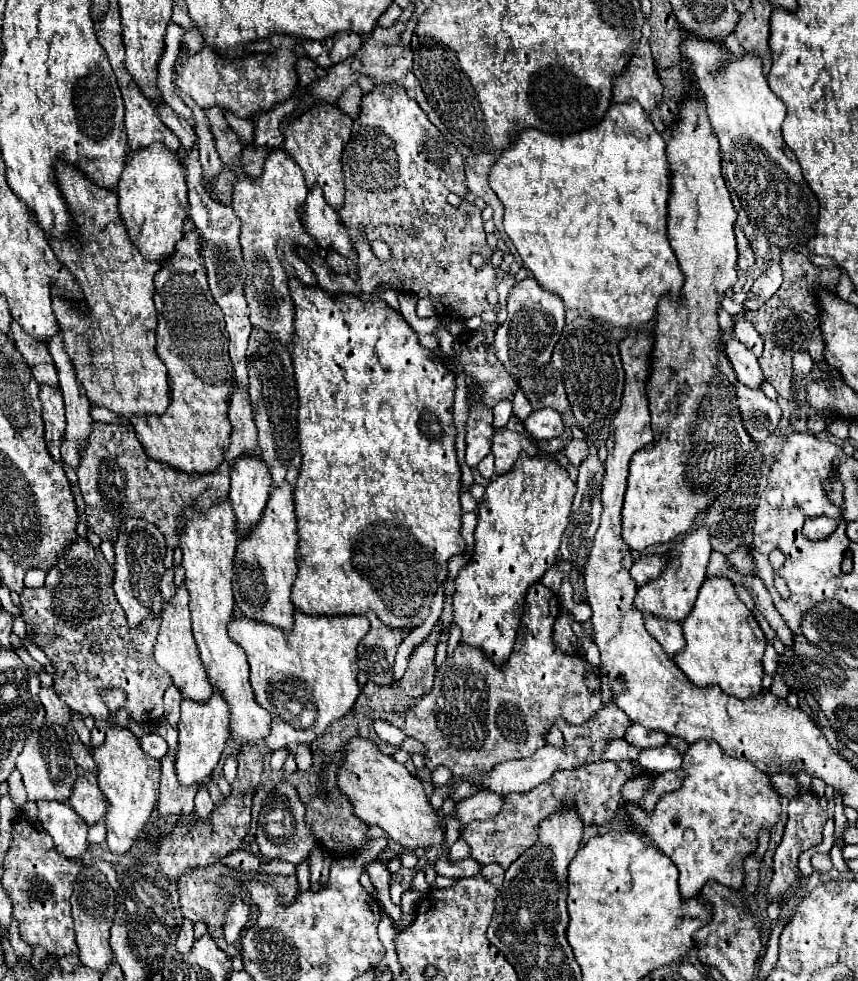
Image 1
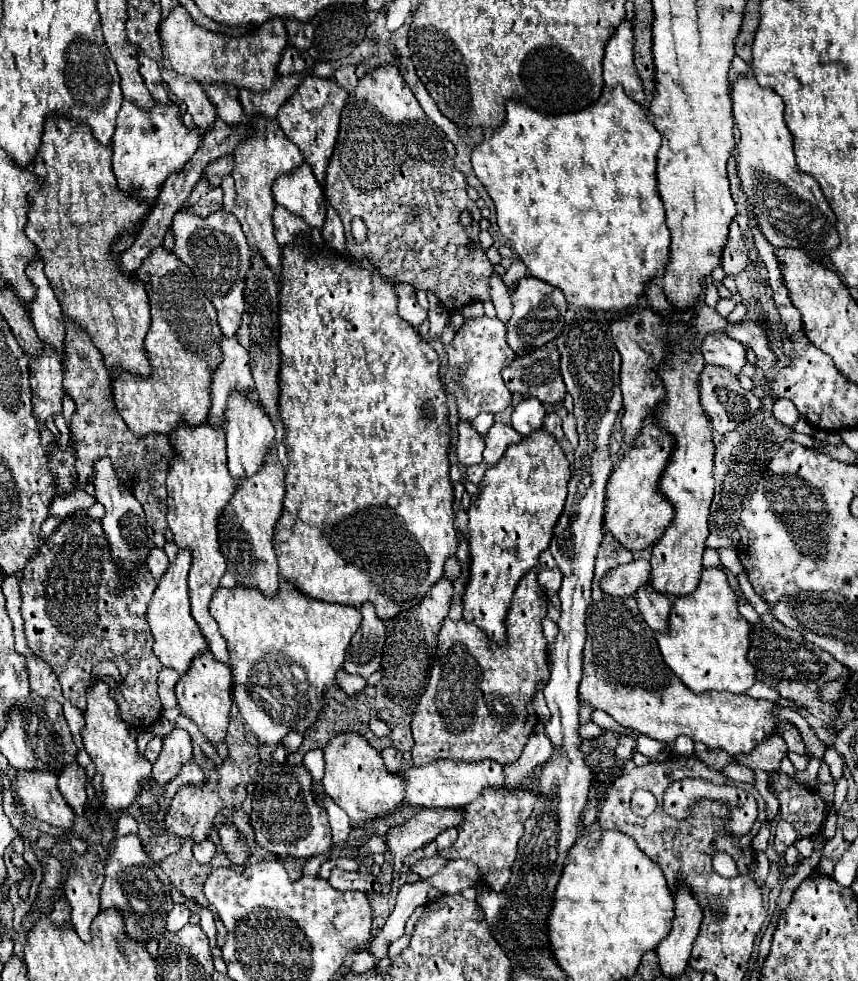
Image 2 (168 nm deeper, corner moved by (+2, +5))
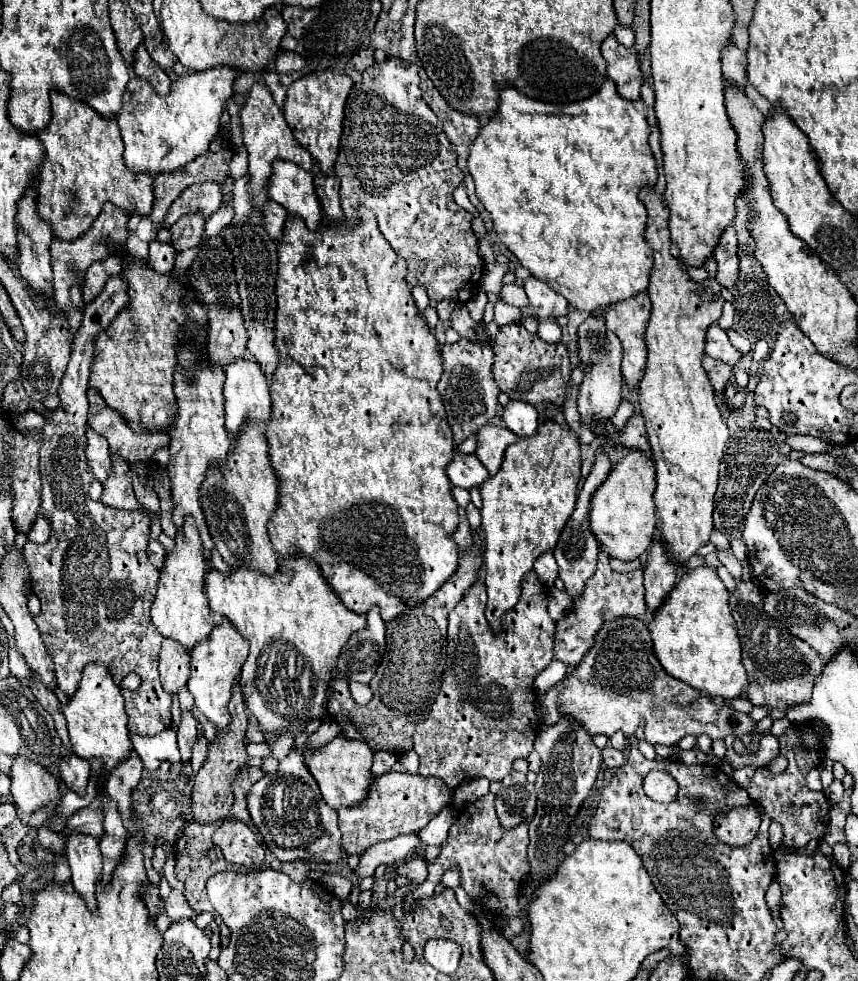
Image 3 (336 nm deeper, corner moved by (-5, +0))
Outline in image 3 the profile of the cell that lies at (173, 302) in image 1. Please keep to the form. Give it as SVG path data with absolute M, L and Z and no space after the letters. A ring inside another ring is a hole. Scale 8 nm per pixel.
M126 258L122 280L128 284L128 306L94 342L90 388L98 390L104 402L118 410L136 432L168 430L176 418L172 376L180 370L176 358L178 332L186 330L192 338L204 338L208 308L198 304L196 294L178 282L154 272L146 260Z

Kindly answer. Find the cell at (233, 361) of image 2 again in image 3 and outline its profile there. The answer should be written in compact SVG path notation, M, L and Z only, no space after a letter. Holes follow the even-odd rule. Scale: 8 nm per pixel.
M212 306L208 310L208 352L210 352L210 360L212 362L220 362L222 366L230 364L232 360L236 358L242 358L246 356L246 340L248 340L248 334L246 334L246 328L244 328L244 318L240 314L240 310L236 306Z

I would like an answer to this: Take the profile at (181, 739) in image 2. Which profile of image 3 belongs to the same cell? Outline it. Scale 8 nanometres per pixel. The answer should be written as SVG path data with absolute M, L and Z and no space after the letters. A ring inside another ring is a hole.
M182 710L182 714L180 714L180 726L178 726L176 734L178 734L178 748L180 748L180 754L182 754L182 760L188 762L190 760L192 744L198 738L198 722L192 716L192 712Z

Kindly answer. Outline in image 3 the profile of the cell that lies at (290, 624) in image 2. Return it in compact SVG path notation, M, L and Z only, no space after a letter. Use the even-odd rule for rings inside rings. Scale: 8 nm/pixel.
M280 558L278 564L272 576L250 568L230 568L230 574L224 576L216 568L208 568L204 582L210 608L228 618L250 642L250 652L240 672L240 688L248 710L258 718L264 730L302 732L312 718L322 720L326 716L326 686L330 672L336 668L336 658L348 638L366 626L366 618L342 606L342 600L330 590L318 566L308 558Z

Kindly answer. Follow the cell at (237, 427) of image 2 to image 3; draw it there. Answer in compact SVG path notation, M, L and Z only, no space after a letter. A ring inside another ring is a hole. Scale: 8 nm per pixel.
M238 358L230 362L224 368L226 382L224 382L224 410L226 410L226 430L232 438L240 432L240 426L246 420L256 420L256 422L266 422L270 418L270 390L268 390L268 380L266 374L262 374L262 368L258 362L252 358Z

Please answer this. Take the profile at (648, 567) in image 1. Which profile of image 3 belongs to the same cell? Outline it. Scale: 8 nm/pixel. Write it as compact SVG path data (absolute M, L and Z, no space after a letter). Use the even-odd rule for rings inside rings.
M598 554L596 572L592 574L590 582L586 582L584 594L580 594L578 602L572 604L570 612L556 622L554 632L554 658L564 662L568 668L578 666L578 662L584 658L584 654L594 646L598 630L604 626L604 622L614 618L642 618L646 614L646 602L644 602L644 584L642 584L642 570L634 572L614 572L608 564L608 554Z

